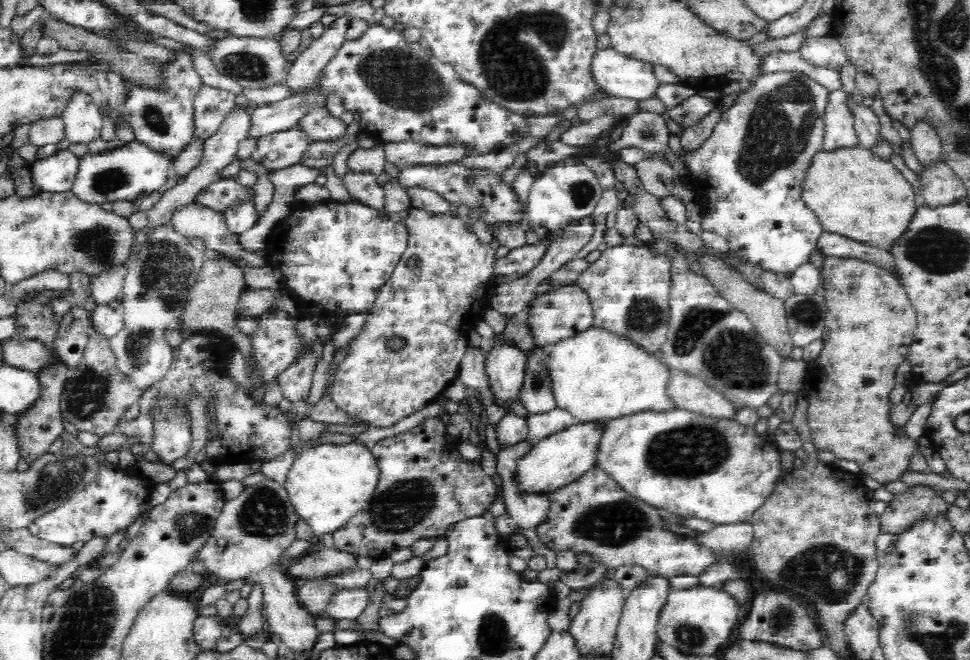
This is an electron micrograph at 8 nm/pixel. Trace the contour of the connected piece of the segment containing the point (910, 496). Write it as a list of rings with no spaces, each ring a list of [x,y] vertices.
[[[930,484],[907,485],[900,494],[892,494],[889,501],[885,502],[884,510],[879,514],[881,532],[900,535],[902,532],[908,532],[910,528],[922,524],[922,522],[936,520],[936,518],[947,518],[950,506],[951,503],[942,498],[942,491],[930,486]]]

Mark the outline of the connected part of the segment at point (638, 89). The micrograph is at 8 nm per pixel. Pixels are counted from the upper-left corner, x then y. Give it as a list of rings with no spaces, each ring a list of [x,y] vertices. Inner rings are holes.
[[[611,46],[596,52],[596,56],[592,60],[592,73],[596,77],[596,82],[600,83],[603,92],[619,98],[628,98],[628,100],[638,103],[656,97],[658,86],[661,84],[654,75],[652,63],[620,54]]]

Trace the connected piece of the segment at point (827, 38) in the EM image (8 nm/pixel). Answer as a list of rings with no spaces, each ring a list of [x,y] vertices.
[[[832,33],[824,36],[807,36],[798,51],[808,63],[838,70],[847,59],[840,39]]]

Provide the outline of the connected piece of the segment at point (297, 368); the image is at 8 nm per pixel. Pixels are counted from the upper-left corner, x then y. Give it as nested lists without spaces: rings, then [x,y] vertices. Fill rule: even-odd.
[[[312,352],[302,356],[296,364],[292,364],[288,370],[284,370],[278,378],[278,386],[282,391],[284,400],[296,403],[308,396],[311,389],[316,357]]]

